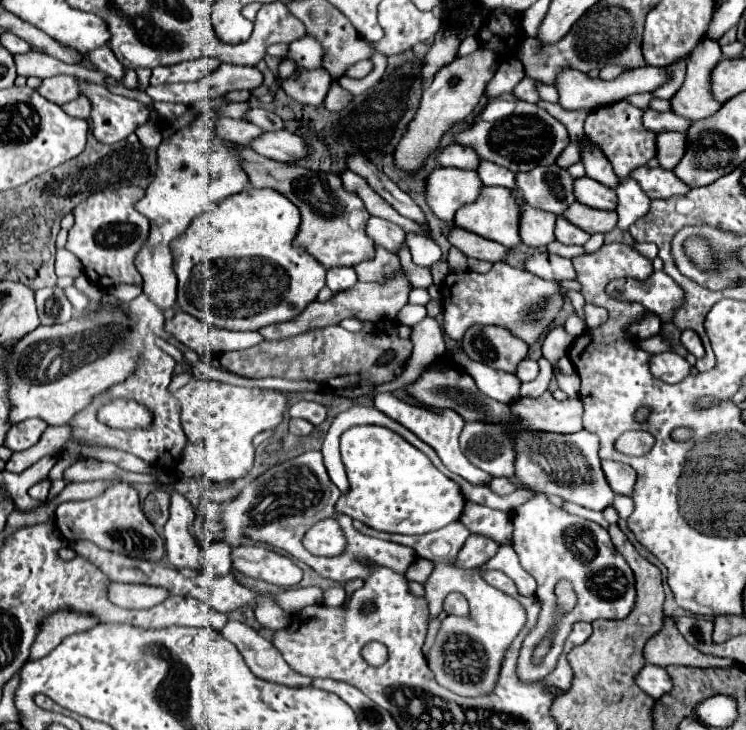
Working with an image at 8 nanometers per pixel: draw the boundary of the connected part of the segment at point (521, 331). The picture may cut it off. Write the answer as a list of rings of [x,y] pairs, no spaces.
[[[494,263],[488,273],[450,273],[440,285],[440,295],[444,303],[444,331],[448,337],[460,341],[464,331],[474,325],[500,325],[510,329],[516,337],[532,345],[542,331],[554,321],[562,307],[560,285],[556,281],[544,281],[536,275],[514,269],[508,263]]]

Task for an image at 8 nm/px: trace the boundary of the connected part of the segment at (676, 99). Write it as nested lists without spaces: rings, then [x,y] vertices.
[[[702,39],[694,51],[686,57],[686,81],[682,89],[670,99],[674,113],[684,115],[690,121],[706,119],[722,107],[710,93],[710,75],[712,69],[722,59],[722,51],[718,41]]]

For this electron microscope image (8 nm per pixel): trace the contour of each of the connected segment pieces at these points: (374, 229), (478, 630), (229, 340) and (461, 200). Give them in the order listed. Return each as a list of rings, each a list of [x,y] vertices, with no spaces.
[[[370,217],[366,223],[366,233],[374,239],[376,245],[382,245],[384,249],[396,253],[398,247],[402,245],[406,233],[402,231],[402,227],[398,227],[396,223],[390,223],[382,217]]]
[[[354,521],[354,527],[370,537],[384,539],[384,541],[392,541],[394,543],[402,543],[402,545],[410,545],[412,549],[416,549],[417,557],[428,559],[434,563],[434,571],[424,584],[425,599],[430,605],[430,619],[438,617],[438,613],[442,611],[442,603],[446,599],[446,595],[452,591],[460,591],[466,595],[468,603],[470,603],[470,613],[466,617],[454,617],[450,615],[448,619],[444,619],[442,629],[436,637],[436,643],[430,651],[430,659],[428,665],[436,675],[436,681],[440,685],[448,685],[452,687],[452,691],[462,691],[462,695],[466,697],[480,697],[492,691],[492,687],[498,681],[498,673],[500,673],[500,663],[504,657],[506,647],[512,643],[512,639],[518,635],[518,631],[524,627],[526,623],[526,615],[522,605],[508,597],[506,593],[498,591],[496,587],[488,585],[482,579],[482,571],[498,570],[508,575],[516,584],[518,591],[525,597],[534,596],[537,583],[535,579],[526,572],[519,562],[518,556],[512,546],[500,546],[496,555],[482,567],[476,569],[460,569],[454,565],[454,561],[463,544],[470,535],[470,532],[460,521],[454,521],[438,531],[426,533],[423,535],[401,535],[384,533]]]
[[[178,311],[172,321],[164,323],[164,331],[172,333],[176,341],[186,345],[188,349],[202,355],[218,355],[226,351],[248,349],[256,343],[262,343],[264,337],[260,333],[234,333],[218,327],[210,327],[200,319]]]
[[[440,167],[428,177],[428,205],[444,221],[452,221],[454,213],[468,203],[474,203],[484,183],[476,171]]]

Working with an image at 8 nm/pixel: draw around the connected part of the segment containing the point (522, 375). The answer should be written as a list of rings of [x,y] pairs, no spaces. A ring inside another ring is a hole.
[[[522,359],[522,363],[518,363],[518,371],[516,377],[520,381],[532,381],[538,375],[538,363],[532,359]]]

